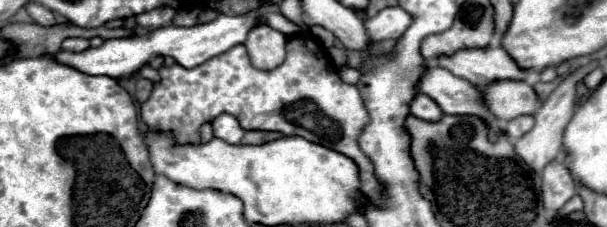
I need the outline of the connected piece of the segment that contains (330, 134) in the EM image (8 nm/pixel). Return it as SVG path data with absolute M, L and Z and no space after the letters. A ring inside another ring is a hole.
M298 34L298 36L288 38L284 64L280 64L278 68L274 68L274 70L270 70L270 72L262 72L262 70L254 68L254 66L250 64L250 60L248 60L248 54L246 54L246 50L244 50L244 45L238 44L228 50L228 52L224 52L224 54L220 54L220 56L214 56L214 58L210 58L208 62L204 62L202 66L196 66L196 68L190 68L190 70L186 70L186 68L182 68L182 66L178 66L178 64L174 64L174 66L170 66L170 68L160 68L160 78L162 78L162 80L154 84L150 98L148 98L148 100L142 104L142 108L140 108L140 118L146 122L146 126L148 126L150 132L170 132L170 134L174 136L174 142L176 142L176 144L200 144L200 126L206 124L206 122L212 122L216 116L220 116L220 114L226 112L226 114L236 116L238 122L240 122L240 126L242 126L244 130L268 130L268 132L280 132L280 134L284 134L284 136L302 136L302 138L306 138L306 140L310 140L310 142L316 142L316 144L322 144L322 146L328 146L328 148L332 148L332 150L336 150L336 152L346 154L348 158L352 158L352 160L358 164L360 182L362 182L362 192L368 194L368 198L372 198L372 194L376 194L376 178L372 178L372 162L368 162L366 154L360 150L360 146L358 146L358 142L356 142L356 138L360 138L360 130L364 130L364 126L368 124L368 110L364 110L364 102L362 102L360 92L356 90L356 86L342 82L342 78L338 76L338 70L330 64L330 60L328 60L328 56L326 56L326 50L324 50L310 34L308 34L308 36L306 36L306 34Z

